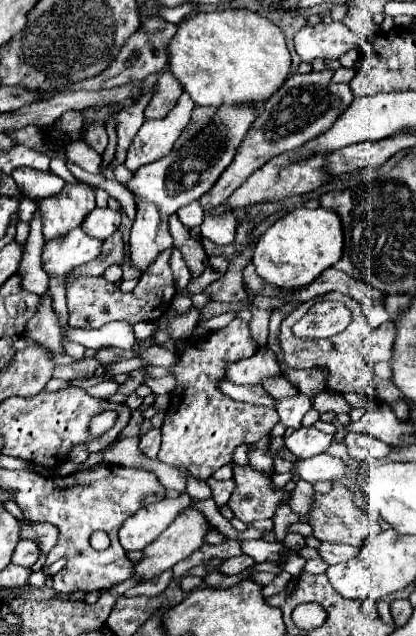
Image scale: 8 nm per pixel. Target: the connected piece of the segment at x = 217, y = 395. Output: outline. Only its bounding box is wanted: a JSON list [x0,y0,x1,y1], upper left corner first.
[158,317,278,481]

